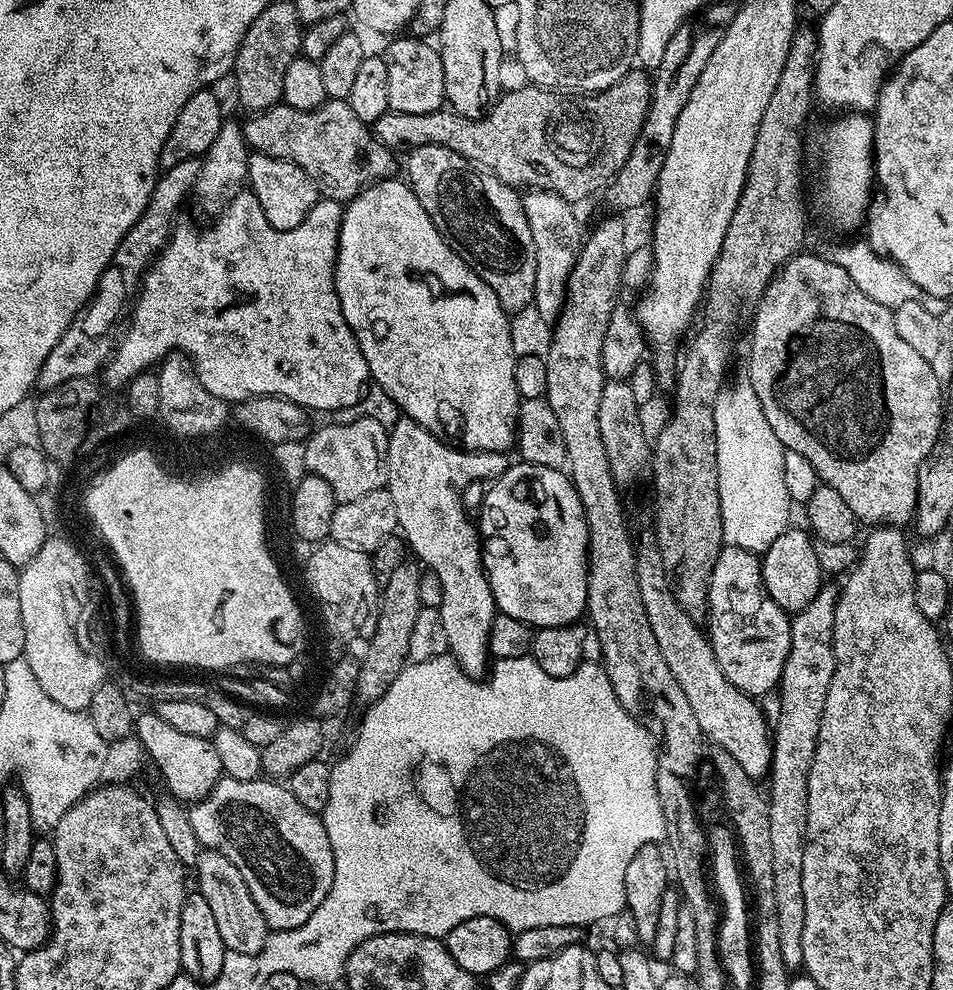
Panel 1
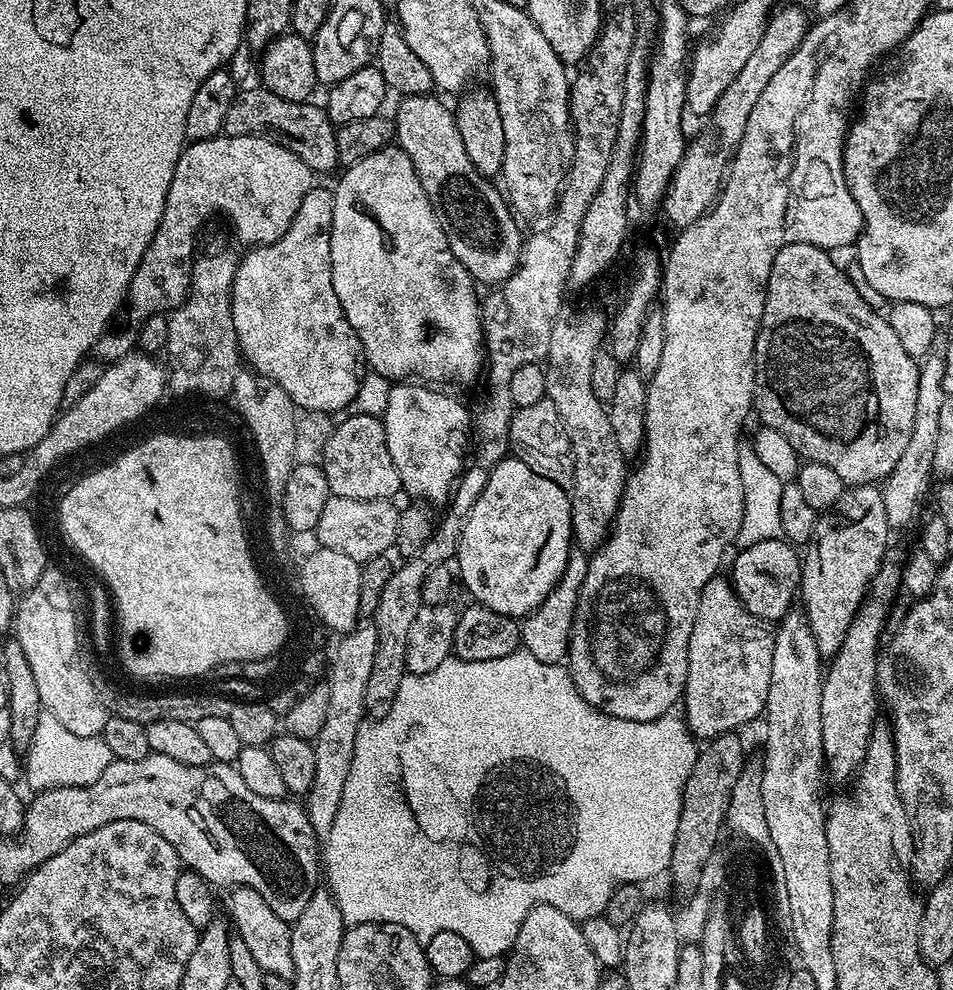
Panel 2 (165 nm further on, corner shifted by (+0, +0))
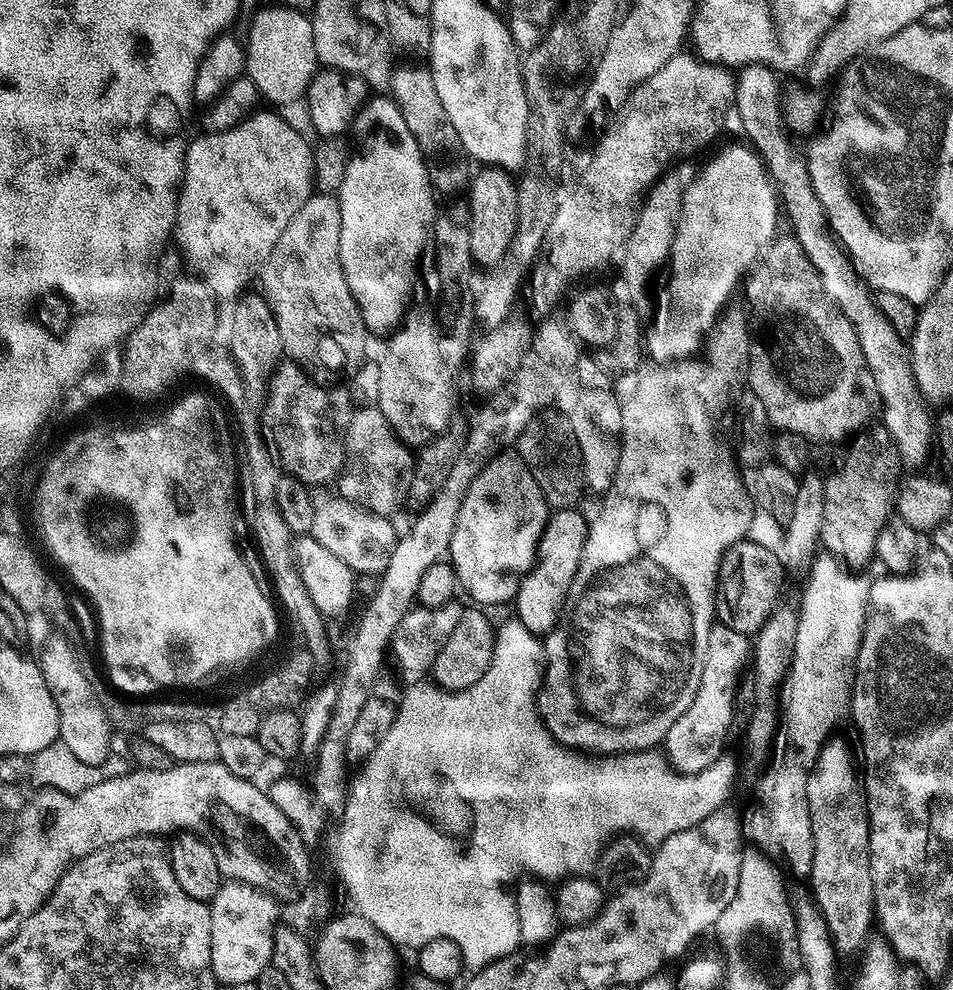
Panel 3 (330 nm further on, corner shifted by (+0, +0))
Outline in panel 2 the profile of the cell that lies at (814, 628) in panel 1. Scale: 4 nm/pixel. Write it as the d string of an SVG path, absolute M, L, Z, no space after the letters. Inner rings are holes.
M876 484L849 487L833 508L817 515L812 538L802 552L798 600L804 603L802 611L821 657L835 656L842 646L846 630L850 630L850 622L854 622L885 559L888 531L886 506L882 506L882 494Z

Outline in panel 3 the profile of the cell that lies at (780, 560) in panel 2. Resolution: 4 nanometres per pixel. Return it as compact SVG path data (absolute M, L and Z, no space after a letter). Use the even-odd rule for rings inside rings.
M746 538L739 540L720 559L720 577L716 579L716 620L746 637L755 637L781 603L780 587L784 580L786 573L777 553L754 546L754 542Z

